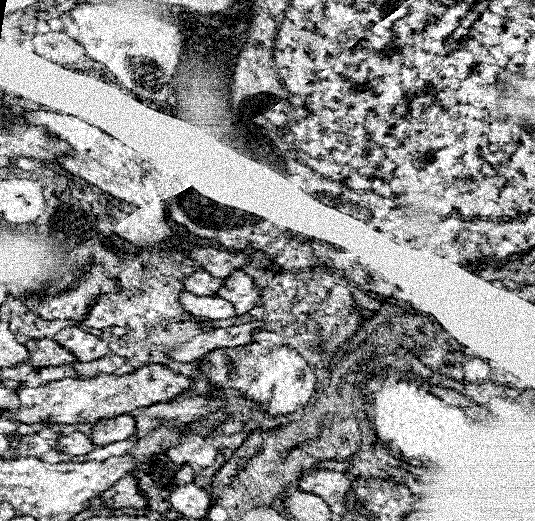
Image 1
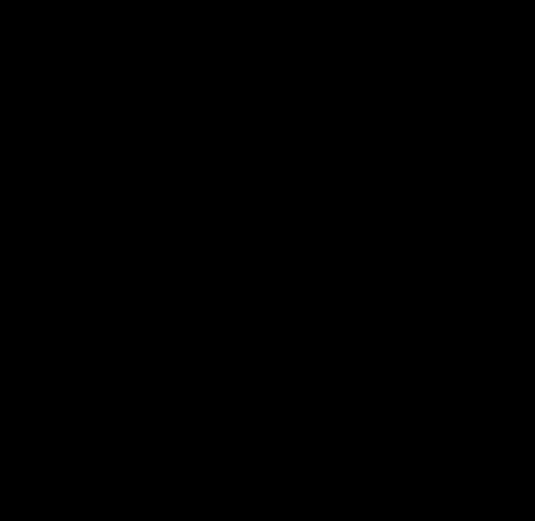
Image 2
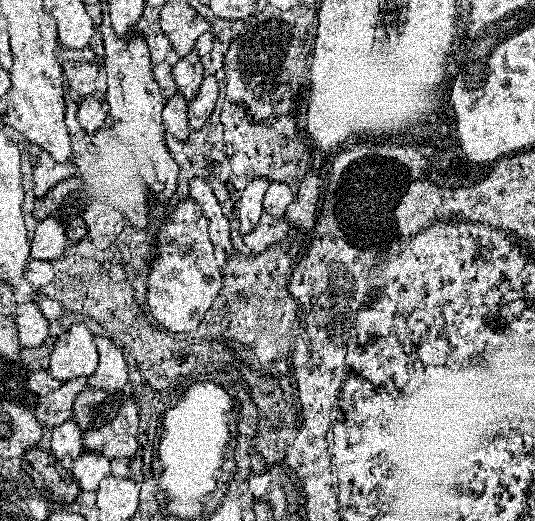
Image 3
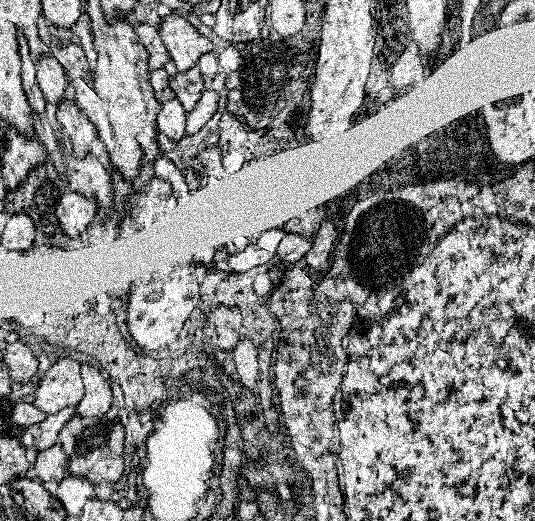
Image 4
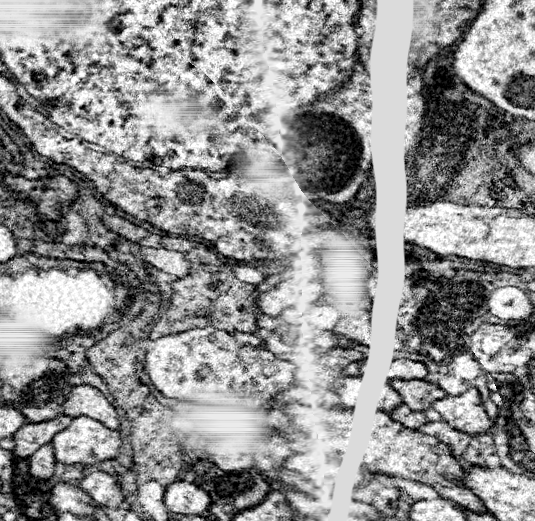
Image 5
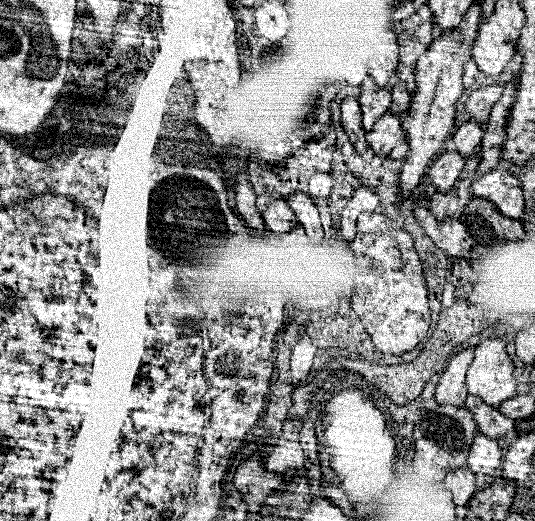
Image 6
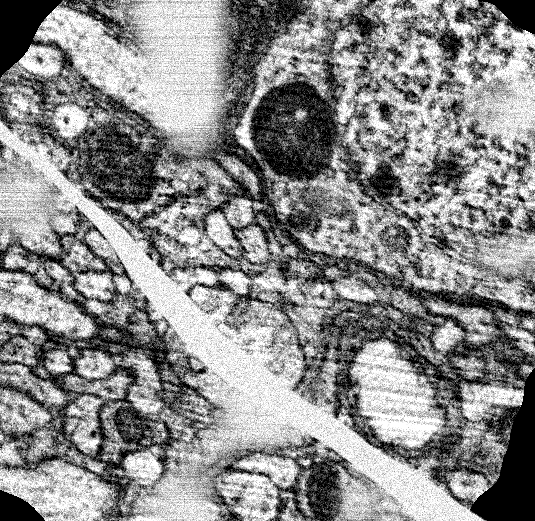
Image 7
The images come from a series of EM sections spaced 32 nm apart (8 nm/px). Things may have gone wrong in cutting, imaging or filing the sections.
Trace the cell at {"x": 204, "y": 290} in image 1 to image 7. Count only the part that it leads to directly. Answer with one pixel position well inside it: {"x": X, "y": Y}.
{"x": 237, "y": 210}

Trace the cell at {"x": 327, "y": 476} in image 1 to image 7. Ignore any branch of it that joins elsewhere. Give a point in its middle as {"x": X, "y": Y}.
{"x": 284, "y": 472}

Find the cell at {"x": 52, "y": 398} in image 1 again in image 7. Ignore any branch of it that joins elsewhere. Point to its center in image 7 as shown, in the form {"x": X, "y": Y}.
{"x": 16, "y": 295}

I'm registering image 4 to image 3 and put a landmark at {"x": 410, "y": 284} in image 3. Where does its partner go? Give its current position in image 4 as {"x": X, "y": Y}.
{"x": 437, "y": 286}

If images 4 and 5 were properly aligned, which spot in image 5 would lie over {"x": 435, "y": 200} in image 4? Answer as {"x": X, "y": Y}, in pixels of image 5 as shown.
{"x": 364, "y": 115}

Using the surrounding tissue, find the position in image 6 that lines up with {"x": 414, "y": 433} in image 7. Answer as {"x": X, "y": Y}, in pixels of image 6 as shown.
{"x": 374, "y": 476}

